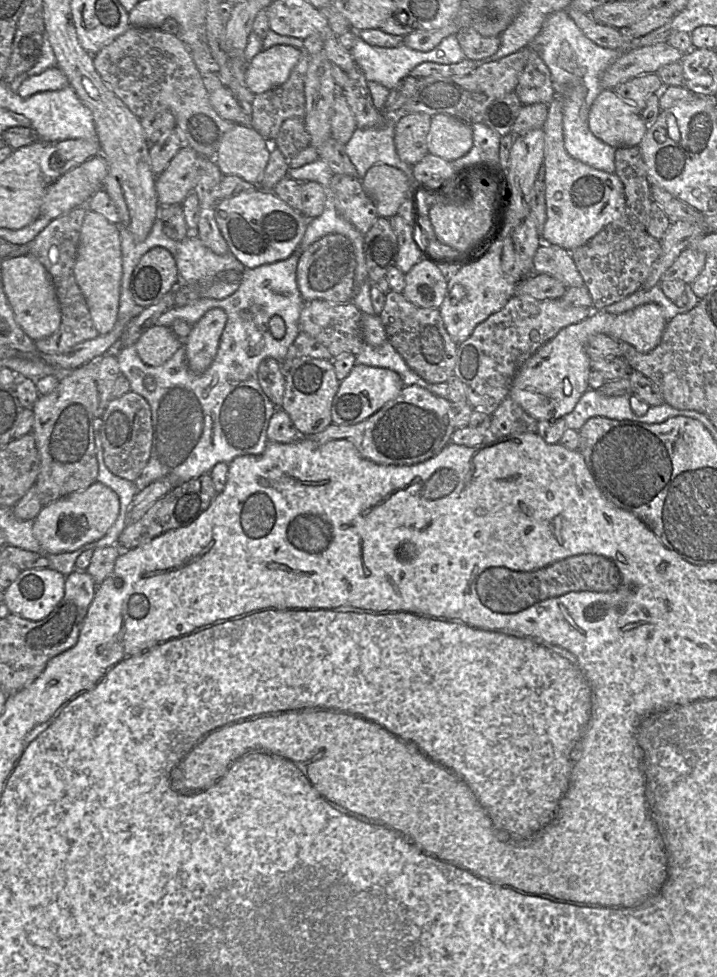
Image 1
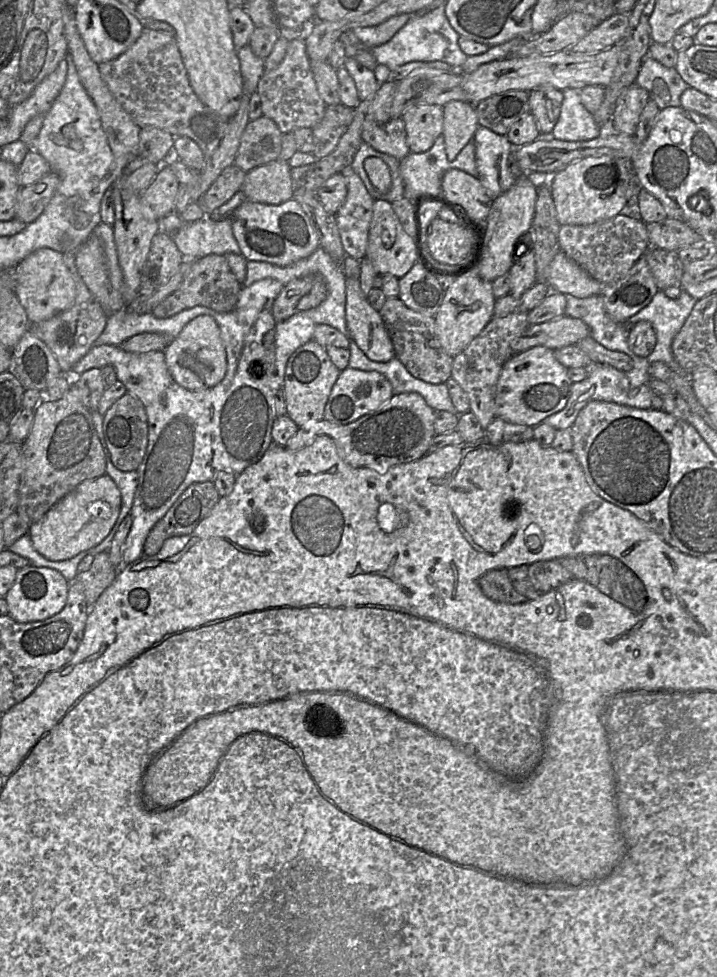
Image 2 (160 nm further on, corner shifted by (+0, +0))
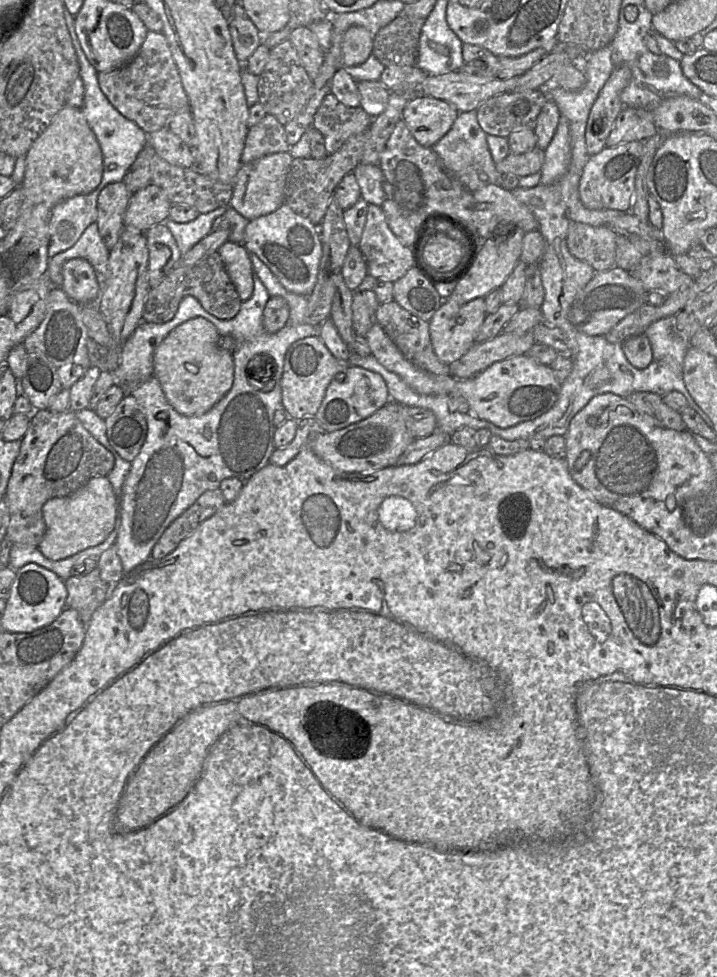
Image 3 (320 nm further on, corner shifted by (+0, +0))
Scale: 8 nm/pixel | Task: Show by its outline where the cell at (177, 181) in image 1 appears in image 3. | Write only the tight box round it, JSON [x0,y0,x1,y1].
[124,183,171,231]

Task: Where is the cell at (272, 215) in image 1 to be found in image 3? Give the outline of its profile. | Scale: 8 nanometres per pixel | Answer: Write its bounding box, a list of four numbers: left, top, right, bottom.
[244,203,322,296]

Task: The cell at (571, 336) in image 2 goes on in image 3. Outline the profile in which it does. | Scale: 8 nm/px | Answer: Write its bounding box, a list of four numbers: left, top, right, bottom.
[449,331,535,379]

